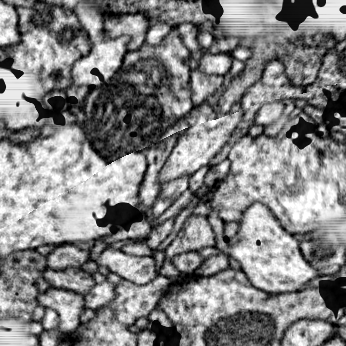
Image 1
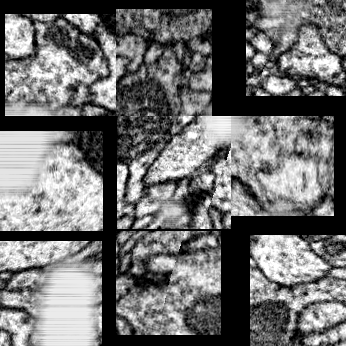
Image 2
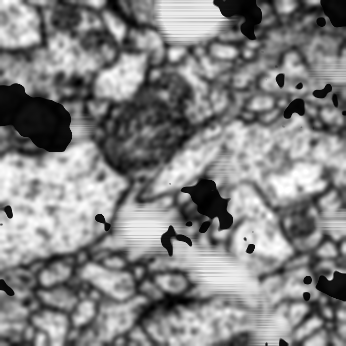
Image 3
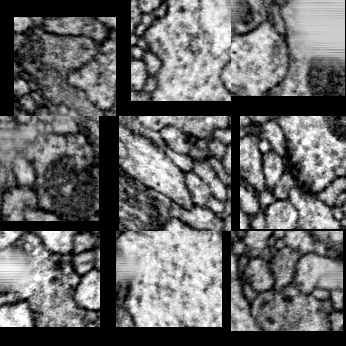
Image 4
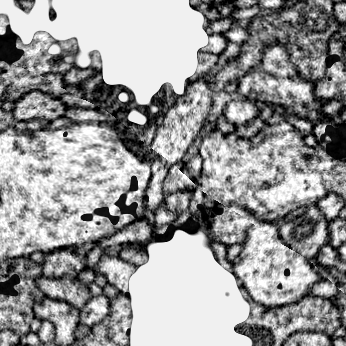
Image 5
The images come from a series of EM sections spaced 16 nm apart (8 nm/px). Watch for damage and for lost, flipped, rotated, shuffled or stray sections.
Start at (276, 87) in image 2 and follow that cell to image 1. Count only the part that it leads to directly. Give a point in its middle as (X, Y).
(268, 114)

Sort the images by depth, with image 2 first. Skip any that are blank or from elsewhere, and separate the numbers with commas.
2, 5, 1, 3, 4

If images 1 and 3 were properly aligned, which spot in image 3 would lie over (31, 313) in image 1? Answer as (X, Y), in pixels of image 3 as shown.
(21, 334)

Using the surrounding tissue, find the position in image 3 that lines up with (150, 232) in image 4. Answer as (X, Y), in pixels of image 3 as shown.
(95, 172)

